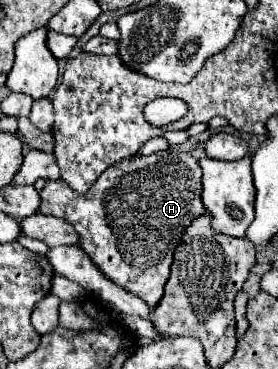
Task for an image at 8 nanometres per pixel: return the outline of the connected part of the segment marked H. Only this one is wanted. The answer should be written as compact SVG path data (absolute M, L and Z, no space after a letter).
M164 150L116 162L86 194L72 190L60 178L48 180L40 192L40 212L70 222L78 234L78 246L108 278L156 306L184 230L206 212L200 194L198 160L188 152Z

